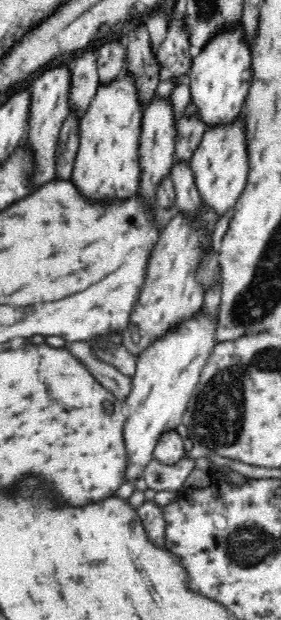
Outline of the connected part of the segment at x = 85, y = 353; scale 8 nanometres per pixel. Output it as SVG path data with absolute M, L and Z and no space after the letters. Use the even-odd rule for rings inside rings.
M74 341L74 344L68 346L70 354L76 356L84 367L88 368L88 372L98 380L98 383L112 393L114 397L124 401L132 391L132 378L124 376L114 366L110 366L101 362L92 346L86 344L87 341Z

